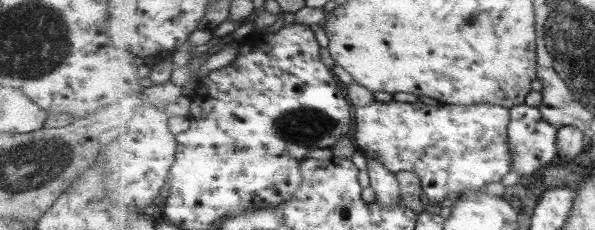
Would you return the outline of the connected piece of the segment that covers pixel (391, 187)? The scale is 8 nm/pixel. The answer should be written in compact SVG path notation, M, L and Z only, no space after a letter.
M372 157L368 159L368 171L371 186L376 190L376 200L380 201L382 206L392 208L392 206L402 204L403 196L397 173L390 170L382 160Z

